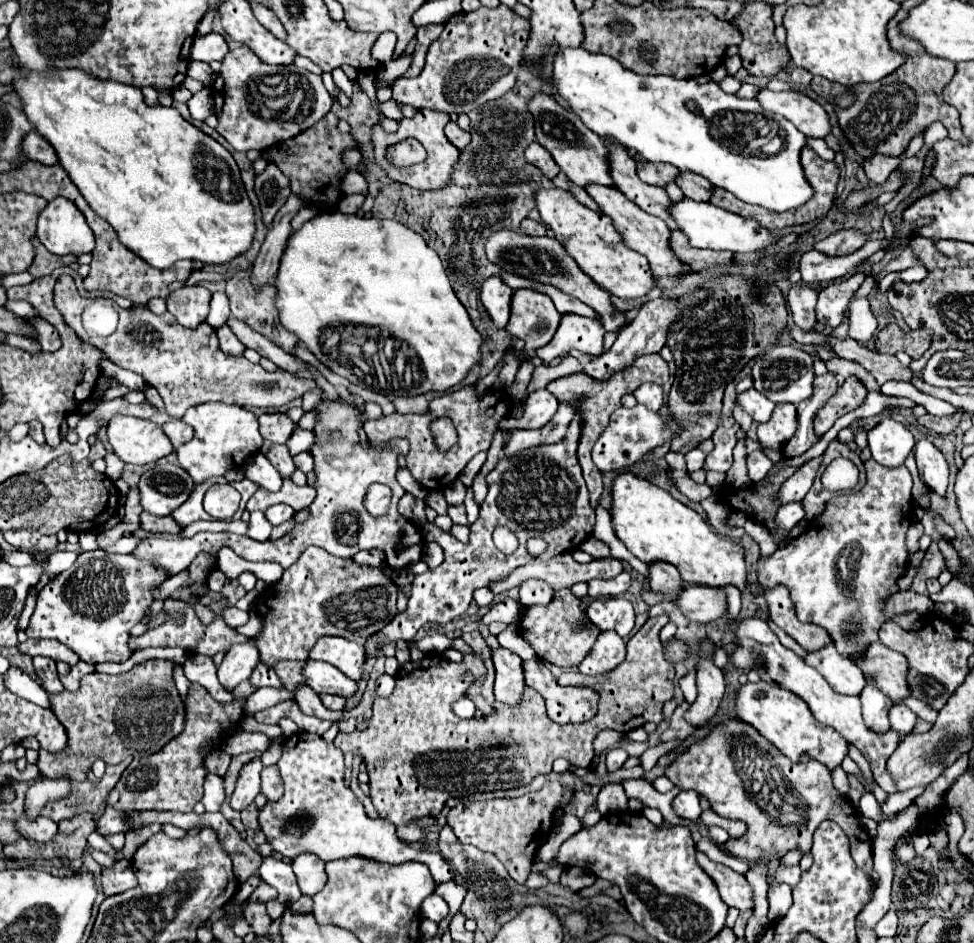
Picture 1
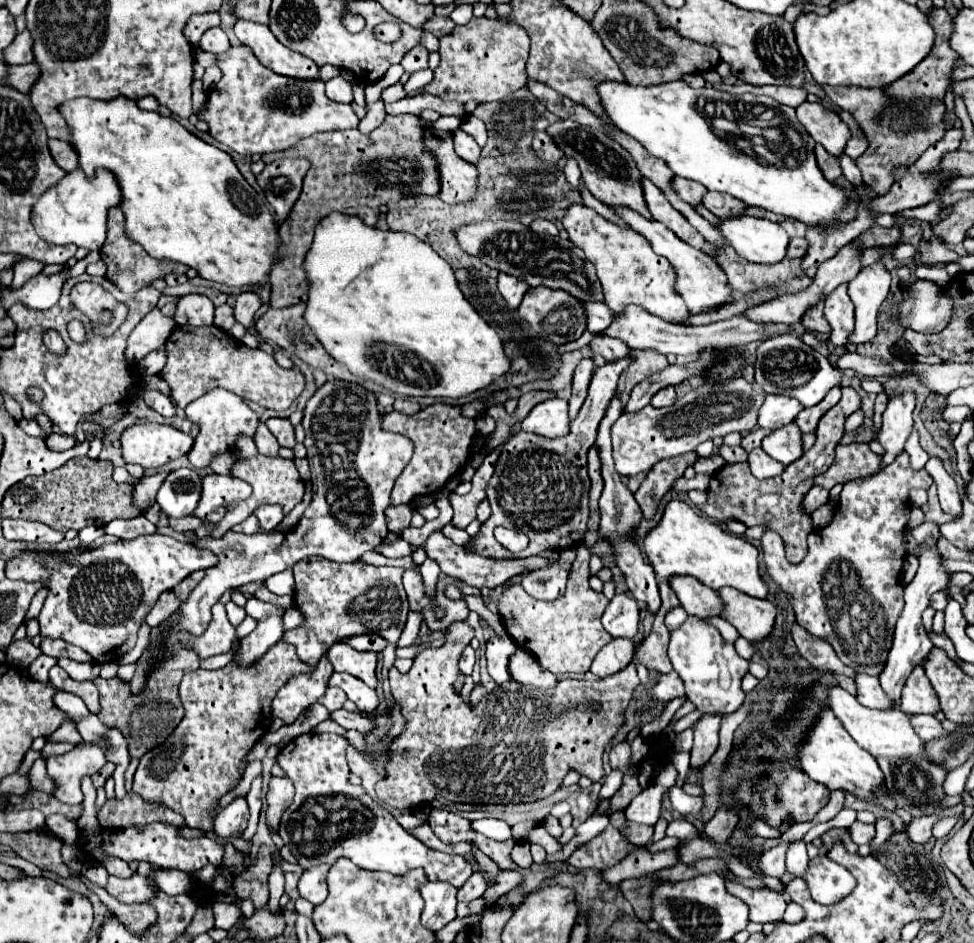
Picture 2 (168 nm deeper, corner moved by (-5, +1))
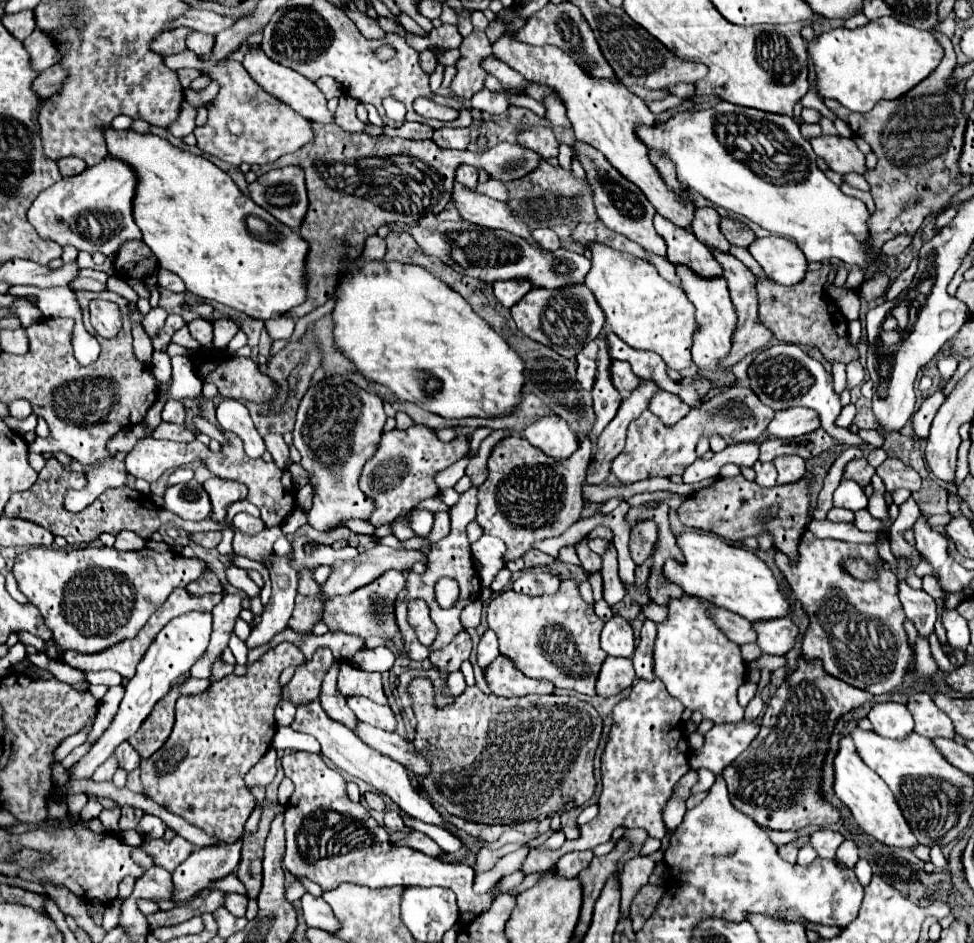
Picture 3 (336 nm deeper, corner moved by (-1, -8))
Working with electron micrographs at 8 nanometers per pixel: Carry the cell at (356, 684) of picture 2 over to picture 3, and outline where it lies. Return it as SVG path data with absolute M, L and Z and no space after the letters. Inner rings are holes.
M349 698L347 704L361 722L367 722L371 726L377 726L377 728L383 728L389 732L395 732L397 720L395 720L395 714L389 706L379 706L375 702L369 702L367 698Z

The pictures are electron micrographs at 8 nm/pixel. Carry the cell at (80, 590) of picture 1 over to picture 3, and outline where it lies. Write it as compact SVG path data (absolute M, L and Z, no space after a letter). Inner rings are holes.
M31 548L15 558L13 576L19 590L27 600L39 608L45 626L53 632L53 640L63 650L77 650L81 654L101 652L125 638L133 638L149 616L167 600L175 588L185 588L189 582L209 570L199 558L183 558L175 552L159 554L155 550L143 548L137 552L119 552L117 548L77 548L77 550L53 550L53 548Z

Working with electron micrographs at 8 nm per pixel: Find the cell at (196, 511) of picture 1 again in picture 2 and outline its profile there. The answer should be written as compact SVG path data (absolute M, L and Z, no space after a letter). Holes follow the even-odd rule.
M205 475L203 477L203 491L197 509L193 511L195 517L203 521L221 521L226 514L227 503L243 501L251 495L251 489L245 481L229 475Z

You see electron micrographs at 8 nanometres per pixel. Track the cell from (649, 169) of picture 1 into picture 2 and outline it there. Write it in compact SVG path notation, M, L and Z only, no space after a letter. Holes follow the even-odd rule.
M673 177L671 181L673 185L673 191L677 197L681 197L683 201L689 201L691 205L697 205L701 203L701 197L705 195L705 187L697 181L691 181L691 179L683 179L683 177Z

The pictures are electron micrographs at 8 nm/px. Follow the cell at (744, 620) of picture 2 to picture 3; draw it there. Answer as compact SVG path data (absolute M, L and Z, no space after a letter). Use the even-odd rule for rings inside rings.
M779 618L773 622L755 622L757 644L763 654L787 654L799 636L799 628L789 618Z

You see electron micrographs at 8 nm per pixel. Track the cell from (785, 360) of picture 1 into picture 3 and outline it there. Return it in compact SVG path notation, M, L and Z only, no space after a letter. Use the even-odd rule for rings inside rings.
M781 342L781 344L775 344L775 346L759 352L755 356L755 360L751 362L747 374L749 374L749 388L767 406L773 406L775 410L787 410L787 408L793 408L793 406L813 408L813 410L817 410L821 414L821 426L823 426L823 430L827 430L833 438L837 438L837 440L841 440L843 444L849 444L849 446L859 446L859 448L865 446L865 444L861 444L861 436L849 434L847 428L837 428L833 424L835 418L841 412L839 396L833 390L833 378L823 368L821 362L813 360L811 356L807 356L795 344Z

